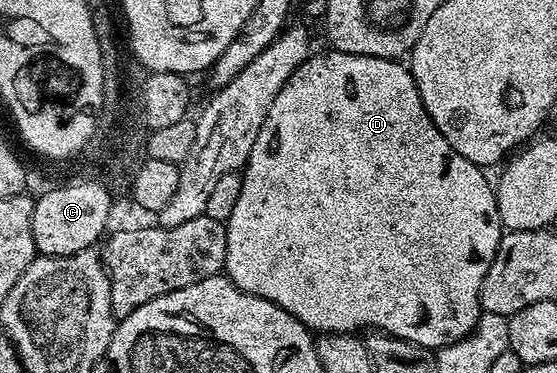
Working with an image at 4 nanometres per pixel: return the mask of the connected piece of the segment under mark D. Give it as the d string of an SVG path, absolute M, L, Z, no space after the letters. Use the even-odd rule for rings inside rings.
M336 50L328 51L323 53L322 56L313 54L310 55L309 59L304 60L299 66L299 70L295 70L295 74L283 86L283 90L279 90L275 102L271 102L271 110L267 114L267 118L255 138L255 146L251 146L251 154L247 158L245 167L241 172L243 190L239 192L239 202L235 202L235 210L231 210L231 218L225 224L225 229L227 230L227 258L225 259L223 269L224 275L228 276L229 281L239 290L275 302L283 310L287 310L287 314L291 314L299 322L303 322L306 328L317 334L324 334L326 332L357 334L362 331L360 328L365 328L364 330L376 330L389 336L397 336L399 339L418 344L430 350L438 350L448 346L448 344L457 343L473 332L477 320L481 317L483 311L481 307L483 278L487 278L487 270L495 258L495 250L499 246L503 235L499 210L497 209L497 193L494 185L491 183L491 180L488 180L481 173L484 172L482 165L472 164L470 160L463 158L463 154L459 154L459 150L455 150L451 146L451 142L447 142L447 138L443 138L443 134L439 134L435 122L431 122L431 118L423 106L423 98L415 86L413 73L406 65L404 68L404 63L396 60L360 56L359 54L347 54L346 52L338 52Z

